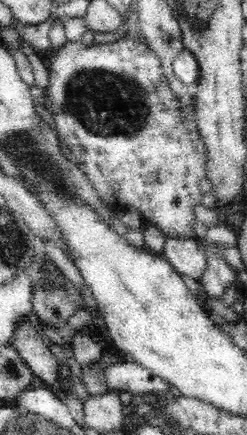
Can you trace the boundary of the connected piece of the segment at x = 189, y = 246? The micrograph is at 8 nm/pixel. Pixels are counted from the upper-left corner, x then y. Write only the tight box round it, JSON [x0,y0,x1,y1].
[161,237,206,281]

